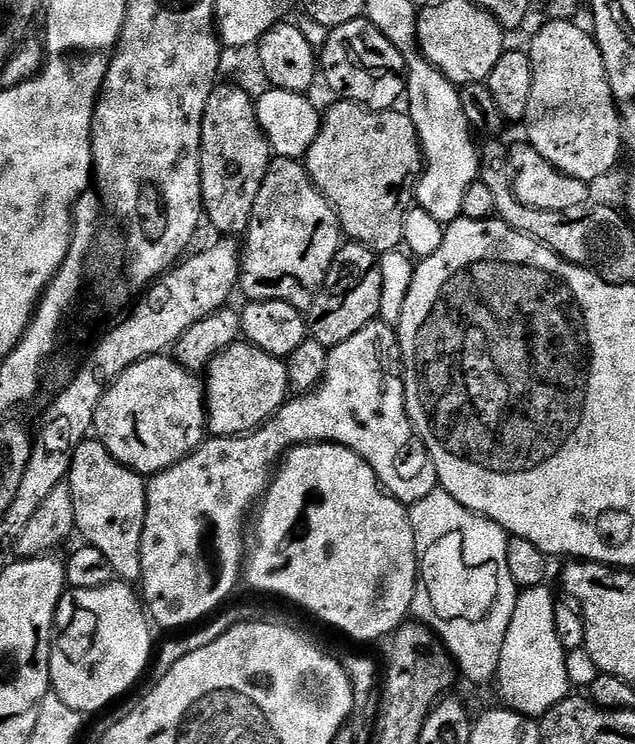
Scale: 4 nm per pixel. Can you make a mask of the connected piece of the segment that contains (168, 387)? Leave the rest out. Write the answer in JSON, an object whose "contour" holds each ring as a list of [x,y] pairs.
{"contour":[[[161,354],[156,356],[146,357],[138,361],[136,364],[128,366],[127,369],[121,371],[116,379],[104,389],[104,394],[101,398],[99,406],[97,406],[96,419],[94,425],[95,439],[106,446],[106,450],[111,456],[118,461],[119,464],[126,465],[127,468],[141,474],[155,474],[157,472],[165,472],[170,466],[174,466],[179,460],[183,460],[190,452],[195,452],[200,447],[206,436],[206,397],[201,381],[197,379],[193,373],[188,372],[180,364],[176,363],[171,355]]]}

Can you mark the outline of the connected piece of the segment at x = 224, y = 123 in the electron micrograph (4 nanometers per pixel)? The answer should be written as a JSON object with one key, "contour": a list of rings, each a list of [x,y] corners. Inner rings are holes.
{"contour":[[[217,83],[206,102],[206,112],[202,118],[202,150],[200,151],[198,187],[202,190],[204,199],[203,215],[207,223],[209,220],[221,232],[219,233],[221,237],[236,238],[247,233],[254,198],[258,198],[258,190],[266,178],[266,170],[273,156],[272,147],[265,140],[260,123],[256,121],[256,100],[253,93],[233,83]]]}

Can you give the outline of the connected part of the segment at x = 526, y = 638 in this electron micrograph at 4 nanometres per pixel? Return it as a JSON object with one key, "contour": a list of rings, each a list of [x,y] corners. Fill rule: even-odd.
{"contour":[[[547,585],[523,589],[516,599],[503,648],[500,651],[497,685],[505,705],[521,716],[542,718],[554,706],[569,697],[570,680],[566,649],[562,647],[556,628],[557,601]]]}

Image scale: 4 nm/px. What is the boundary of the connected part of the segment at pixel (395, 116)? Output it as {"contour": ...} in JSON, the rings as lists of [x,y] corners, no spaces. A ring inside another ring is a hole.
{"contour":[[[351,100],[336,102],[329,112],[323,113],[320,133],[310,146],[306,167],[316,189],[332,203],[343,235],[349,241],[365,244],[377,254],[394,251],[404,244],[404,187],[422,168],[419,135],[407,111],[373,112]]]}

